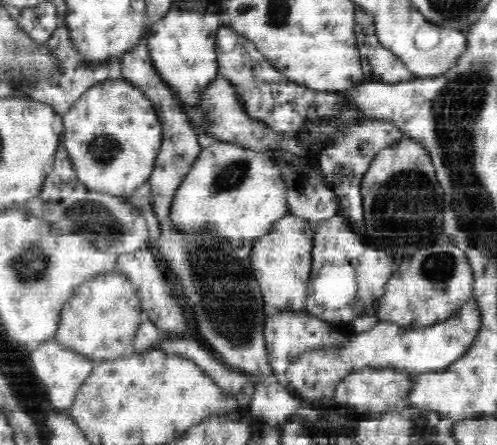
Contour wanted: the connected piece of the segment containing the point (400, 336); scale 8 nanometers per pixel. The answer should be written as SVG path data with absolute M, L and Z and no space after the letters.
M474 298L460 307L451 318L433 326L406 328L395 323L378 322L371 329L354 333L328 351L319 348L318 351L303 352L298 359L290 362L283 379L294 386L301 398L334 400L338 383L348 374L366 367L390 367L408 374L442 371L470 350L480 327L480 309Z

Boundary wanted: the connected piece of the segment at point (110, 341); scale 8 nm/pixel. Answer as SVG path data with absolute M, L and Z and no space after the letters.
M114 270L87 279L63 304L56 341L81 356L102 361L134 355L132 342L142 322L141 301L132 281Z

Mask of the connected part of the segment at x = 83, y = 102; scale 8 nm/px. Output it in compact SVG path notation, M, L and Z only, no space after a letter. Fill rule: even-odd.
M106 80L92 86L63 115L61 144L66 148L70 164L78 180L90 190L108 193L122 198L134 193L148 182L162 144L162 123L152 101L128 81Z

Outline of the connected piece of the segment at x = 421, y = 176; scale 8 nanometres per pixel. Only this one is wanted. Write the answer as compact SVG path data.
M402 138L380 150L363 174L361 195L366 226L364 241L396 258L396 266L417 250L429 249L444 234L444 191L436 178L428 150L416 139Z

